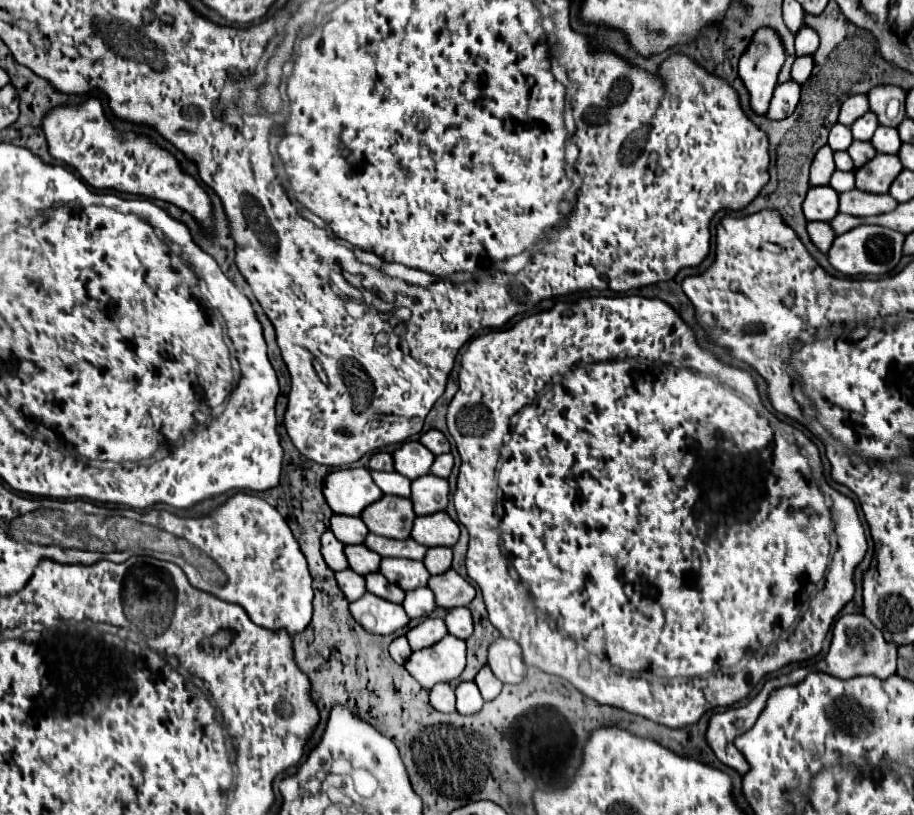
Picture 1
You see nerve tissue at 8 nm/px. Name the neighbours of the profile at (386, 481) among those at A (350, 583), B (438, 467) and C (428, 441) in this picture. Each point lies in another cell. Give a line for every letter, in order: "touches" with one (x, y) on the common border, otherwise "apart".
A: apart
B: apart
C: apart

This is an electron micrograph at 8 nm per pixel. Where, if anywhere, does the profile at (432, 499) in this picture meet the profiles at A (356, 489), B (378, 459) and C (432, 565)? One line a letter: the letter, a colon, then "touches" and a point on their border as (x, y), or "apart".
A: apart
B: apart
C: apart

